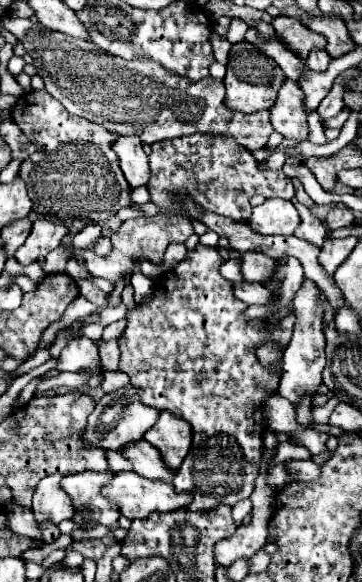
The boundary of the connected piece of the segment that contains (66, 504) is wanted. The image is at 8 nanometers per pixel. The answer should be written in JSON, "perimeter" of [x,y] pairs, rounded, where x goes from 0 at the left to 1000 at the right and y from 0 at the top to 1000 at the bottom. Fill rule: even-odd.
{"perimeter":[[[133,816],[110,826],[105,840],[94,844],[94,885],[99,895],[149,895],[155,902],[177,892],[199,892],[204,885],[204,871],[199,871],[199,857],[188,857],[188,851],[177,851],[171,837],[166,837],[166,823],[171,816]]]}

